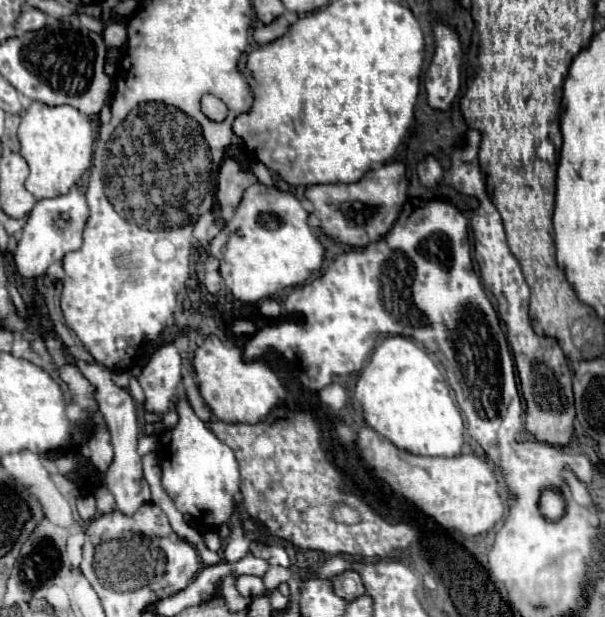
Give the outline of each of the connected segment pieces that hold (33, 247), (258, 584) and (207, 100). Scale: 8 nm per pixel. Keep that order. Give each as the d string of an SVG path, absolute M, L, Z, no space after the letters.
M75 186L67 196L57 196L57 198L47 198L47 200L39 200L29 218L27 224L21 232L19 238L19 246L15 252L15 266L17 272L25 278L41 278L45 276L47 268L53 262L61 262L63 256L71 250L77 250L83 242L83 226L87 222L89 210L87 210L87 202L85 202L85 194L81 194L81 190Z
M239 576L237 578L237 590L241 592L241 596L253 600L253 598L263 594L263 582L257 576Z
M205 94L201 98L201 112L213 122L223 122L227 118L227 106L213 94Z

